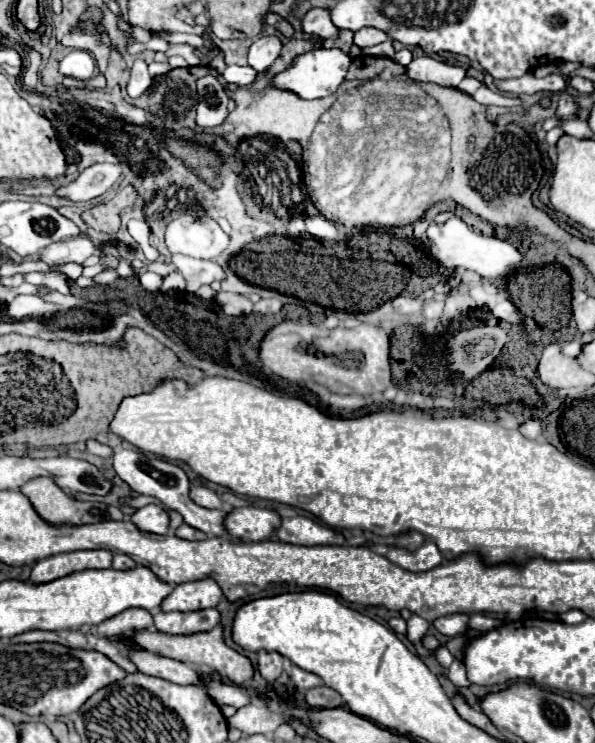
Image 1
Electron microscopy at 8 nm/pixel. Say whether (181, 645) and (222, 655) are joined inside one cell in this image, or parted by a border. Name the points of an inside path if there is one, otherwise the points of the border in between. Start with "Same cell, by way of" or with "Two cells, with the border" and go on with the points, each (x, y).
Same cell, by way of (217, 645)

